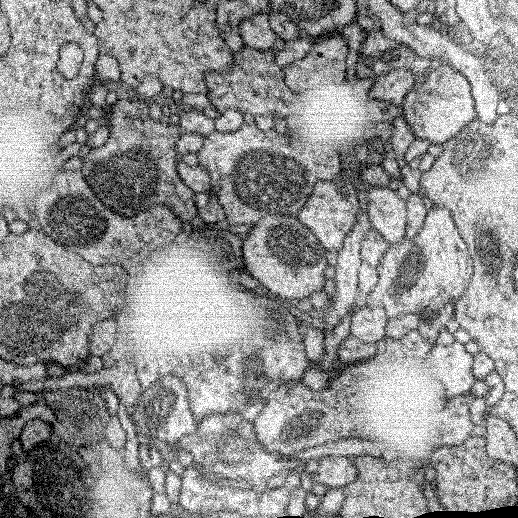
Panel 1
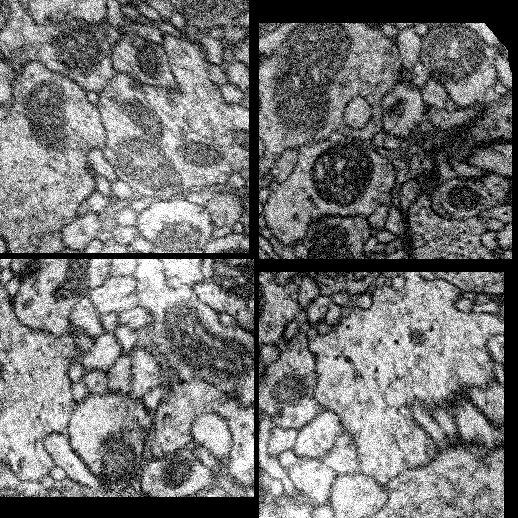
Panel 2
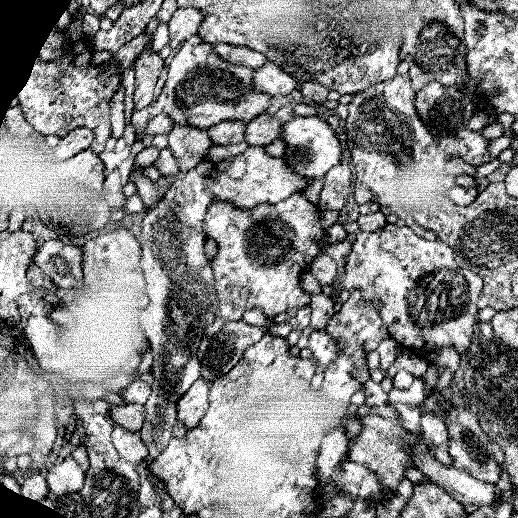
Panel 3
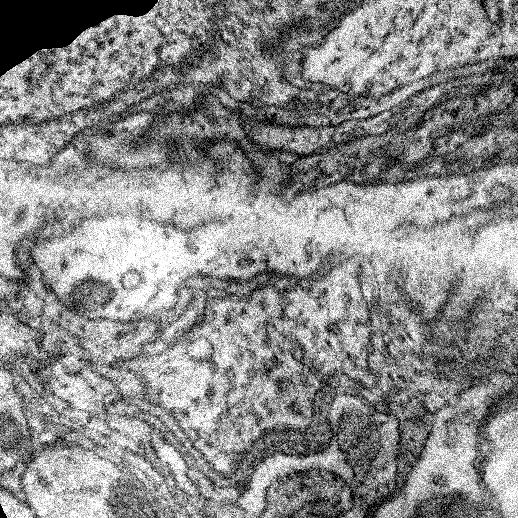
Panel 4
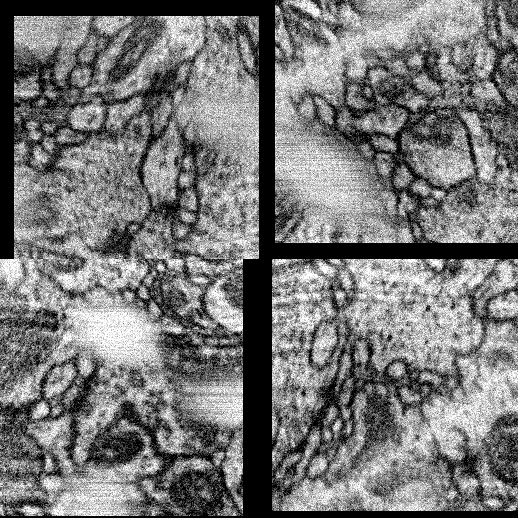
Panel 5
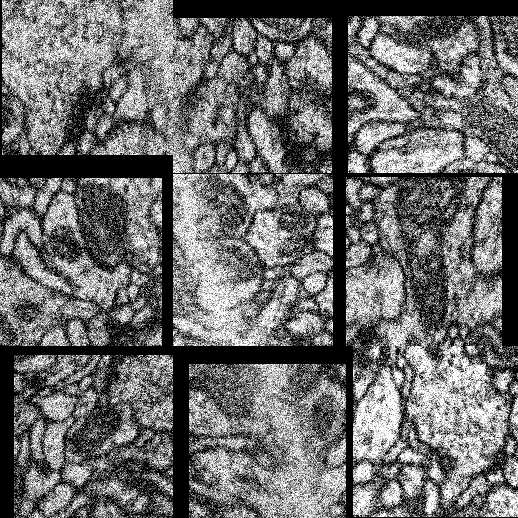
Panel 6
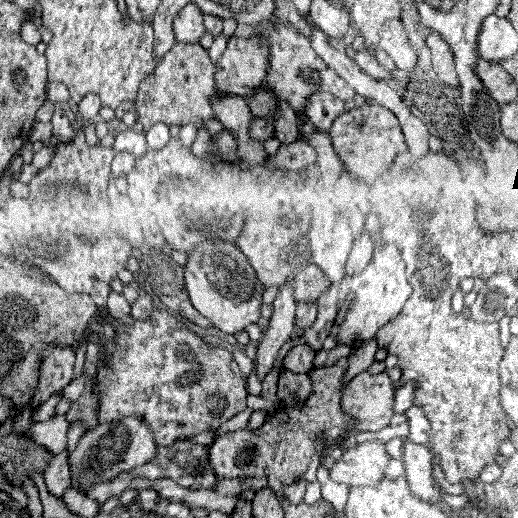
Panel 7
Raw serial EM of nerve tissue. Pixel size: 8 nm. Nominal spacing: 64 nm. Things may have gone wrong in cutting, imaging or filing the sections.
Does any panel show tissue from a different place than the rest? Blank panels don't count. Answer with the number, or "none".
4

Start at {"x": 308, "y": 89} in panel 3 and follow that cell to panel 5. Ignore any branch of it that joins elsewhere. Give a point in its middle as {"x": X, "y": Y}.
{"x": 68, "y": 136}

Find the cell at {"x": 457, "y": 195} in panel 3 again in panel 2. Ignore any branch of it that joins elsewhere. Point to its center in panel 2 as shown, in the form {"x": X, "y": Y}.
{"x": 238, "y": 76}

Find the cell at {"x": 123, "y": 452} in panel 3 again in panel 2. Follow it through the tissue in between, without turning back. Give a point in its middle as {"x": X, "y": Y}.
{"x": 356, "y": 497}

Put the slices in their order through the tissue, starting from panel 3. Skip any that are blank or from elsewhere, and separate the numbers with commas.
3, 2, 5, 1, 7, 6

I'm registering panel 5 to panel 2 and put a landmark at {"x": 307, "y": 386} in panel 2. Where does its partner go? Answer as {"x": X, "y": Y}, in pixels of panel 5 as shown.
{"x": 486, "y": 347}

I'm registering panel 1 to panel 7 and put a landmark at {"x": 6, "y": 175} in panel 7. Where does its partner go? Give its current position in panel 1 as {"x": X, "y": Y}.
{"x": 55, "y": 151}

